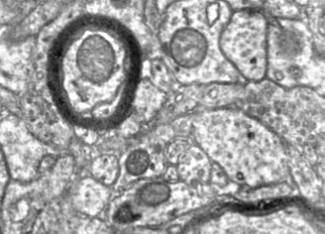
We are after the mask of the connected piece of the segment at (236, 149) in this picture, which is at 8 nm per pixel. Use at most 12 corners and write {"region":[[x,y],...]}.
{"region":[[198,107],[191,139],[235,184],[290,182],[284,141],[236,107]]}

